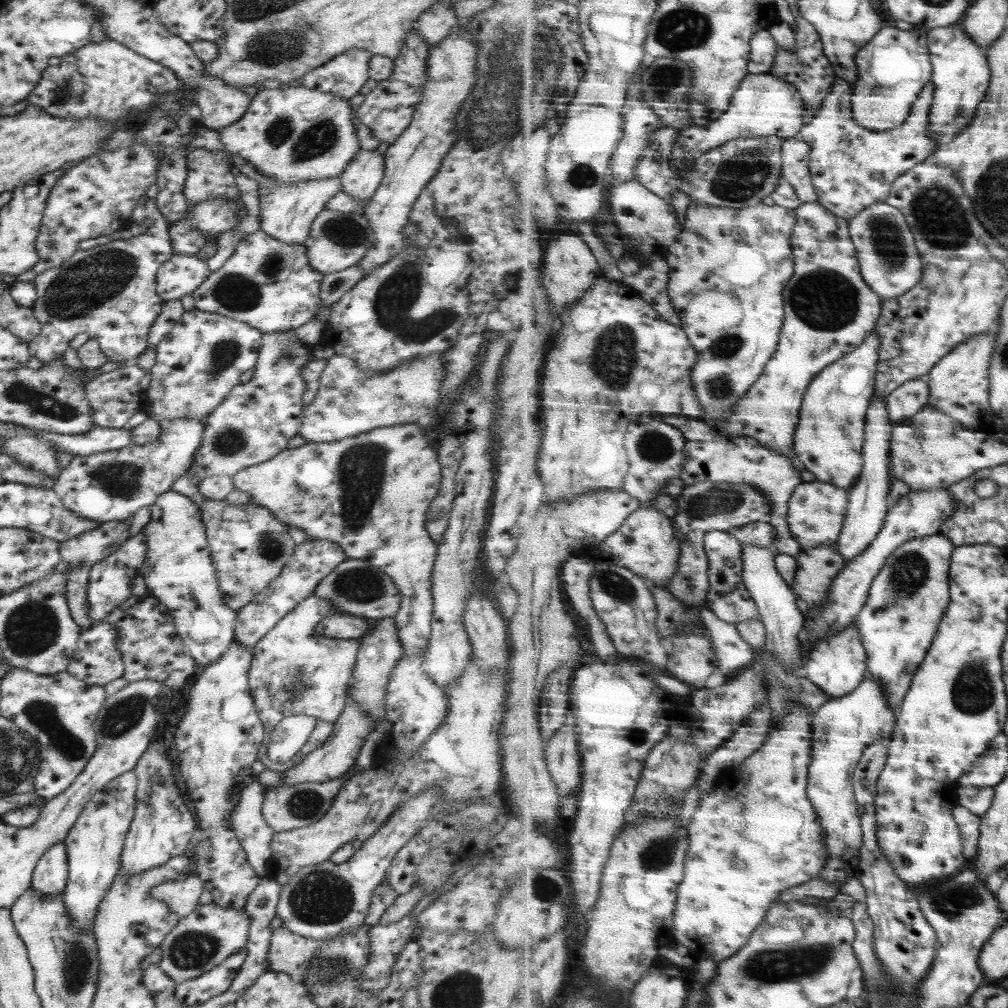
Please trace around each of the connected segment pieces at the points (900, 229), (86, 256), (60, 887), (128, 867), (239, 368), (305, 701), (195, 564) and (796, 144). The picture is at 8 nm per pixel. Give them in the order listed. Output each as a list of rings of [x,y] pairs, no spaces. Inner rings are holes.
[[[882,202],[863,211],[851,221],[851,234],[859,250],[863,276],[884,301],[905,295],[924,280],[923,256],[915,233],[896,206]]]
[[[147,195],[141,196],[138,205],[133,209],[131,219],[138,225],[146,219],[152,219],[154,224],[148,226],[148,230],[144,234],[129,240],[108,242],[104,246],[92,249],[78,248],[71,254],[68,261],[60,264],[56,269],[52,268],[42,272],[33,281],[37,292],[33,313],[41,324],[41,329],[39,336],[28,343],[28,350],[31,356],[42,360],[44,365],[62,357],[74,337],[82,333],[98,342],[99,348],[109,361],[124,360],[135,363],[137,358],[146,351],[149,328],[160,314],[165,301],[156,294],[156,272],[164,262],[170,260],[174,250],[168,234],[169,225],[158,211],[156,200]]]
[[[59,842],[40,857],[32,875],[33,890],[47,898],[55,898],[57,894],[63,894],[69,871],[66,849],[64,843]]]
[[[152,742],[132,770],[131,775],[137,778],[135,812],[121,852],[119,874],[142,874],[166,864],[172,857],[187,854],[190,838],[198,829],[195,812],[187,807],[176,786],[167,750],[162,742]]]
[[[195,307],[190,311],[184,311],[182,318],[172,327],[170,333],[155,347],[156,364],[153,364],[148,372],[151,377],[147,390],[149,416],[158,423],[175,418],[195,418],[204,421],[232,388],[240,383],[242,373],[255,368],[262,336],[259,330],[248,324],[217,312],[204,312]]]
[[[316,595],[309,596],[301,600],[294,610],[288,612],[284,618],[274,628],[271,628],[252,648],[251,667],[248,673],[248,685],[254,699],[254,705],[258,712],[260,723],[265,731],[265,741],[259,749],[257,760],[260,761],[266,769],[276,772],[284,772],[290,767],[298,766],[310,752],[314,752],[328,740],[328,737],[334,732],[336,720],[340,717],[346,700],[347,692],[352,681],[351,672],[356,664],[359,640],[356,638],[332,638],[317,635],[317,626],[319,622],[327,616],[332,616],[339,612],[335,606],[327,600],[321,599]],[[307,715],[316,719],[314,731],[304,747],[289,761],[289,763],[278,763],[268,759],[266,748],[268,747],[270,734],[274,731],[276,724],[286,718],[286,716]]]
[[[173,490],[164,491],[150,508],[150,520],[141,530],[145,534],[147,546],[145,561],[140,567],[150,595],[168,608],[175,621],[177,635],[181,638],[190,655],[198,664],[206,667],[218,660],[233,643],[237,611],[232,610],[218,588],[216,567],[207,543],[206,529],[201,512],[188,496]]]
[[[794,136],[782,143],[782,175],[796,188],[800,200],[809,204],[819,200],[810,172],[812,149],[813,146],[809,142]]]

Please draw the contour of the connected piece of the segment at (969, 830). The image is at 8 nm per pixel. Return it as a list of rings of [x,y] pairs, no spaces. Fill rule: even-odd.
[[[958,802],[954,808],[954,817],[960,826],[962,832],[962,844],[964,844],[964,856],[967,859],[977,858],[980,852],[980,839],[982,838],[982,817],[973,817],[970,810],[966,810],[964,806]]]

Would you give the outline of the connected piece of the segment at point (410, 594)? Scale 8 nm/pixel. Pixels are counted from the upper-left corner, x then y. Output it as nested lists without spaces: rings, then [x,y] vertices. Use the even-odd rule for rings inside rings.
[[[415,424],[392,425],[390,427],[375,428],[374,430],[363,432],[356,436],[343,438],[332,442],[306,442],[296,448],[286,448],[280,451],[276,456],[273,456],[266,462],[255,464],[237,472],[234,476],[234,488],[248,492],[251,496],[250,502],[267,508],[277,519],[288,527],[295,526],[301,528],[307,535],[314,539],[331,540],[343,548],[346,556],[350,559],[358,559],[368,561],[372,566],[379,568],[385,572],[398,587],[401,602],[398,612],[393,616],[395,625],[398,631],[398,636],[405,652],[413,652],[413,650],[425,650],[428,646],[428,637],[431,635],[431,622],[433,613],[433,596],[432,596],[432,569],[437,555],[437,543],[428,534],[425,527],[426,513],[428,512],[432,499],[437,495],[442,482],[441,464],[437,460],[437,451],[435,447],[434,436],[423,430],[421,426]],[[384,514],[392,514],[392,522],[382,522],[382,530],[376,530],[374,520],[382,518]]]

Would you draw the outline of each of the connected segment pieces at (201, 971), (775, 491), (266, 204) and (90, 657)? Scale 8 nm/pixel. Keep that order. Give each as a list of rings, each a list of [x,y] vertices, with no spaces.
[[[214,902],[205,905],[199,904],[192,914],[179,919],[174,930],[165,936],[158,948],[162,955],[162,960],[159,964],[160,969],[178,984],[197,976],[202,976],[209,970],[212,970],[212,968],[216,968],[218,964],[222,964],[226,958],[230,958],[231,954],[245,948],[246,941],[248,940],[249,926],[250,919],[245,913],[244,908],[222,908]]]
[[[719,436],[712,442],[688,440],[685,452],[687,452],[687,461],[683,466],[682,479],[686,486],[694,486],[694,484],[700,484],[700,481],[711,480],[729,483],[748,482],[756,489],[762,490],[773,506],[770,522],[779,532],[775,542],[778,554],[789,554],[799,558],[803,550],[800,542],[793,537],[789,523],[789,508],[796,490],[804,482],[803,474],[794,467],[792,459],[764,446],[758,439],[751,436],[740,436],[733,440],[730,437]]]
[[[228,153],[229,163],[240,169],[242,174],[248,178],[254,178],[259,184],[259,202],[260,202],[260,219],[261,230],[274,239],[290,245],[303,244],[309,236],[312,224],[322,210],[326,209],[326,202],[341,190],[340,179],[323,178],[322,180],[299,180],[299,182],[277,182],[271,176],[264,176],[261,172],[241,160],[239,156]]]
[[[104,620],[82,630],[67,671],[76,679],[104,687],[123,675],[123,659],[117,649],[117,628]]]

